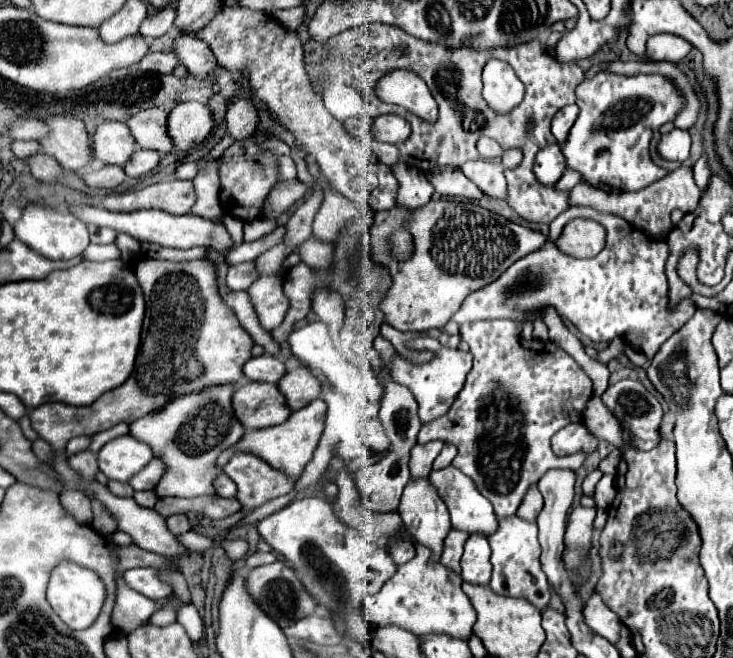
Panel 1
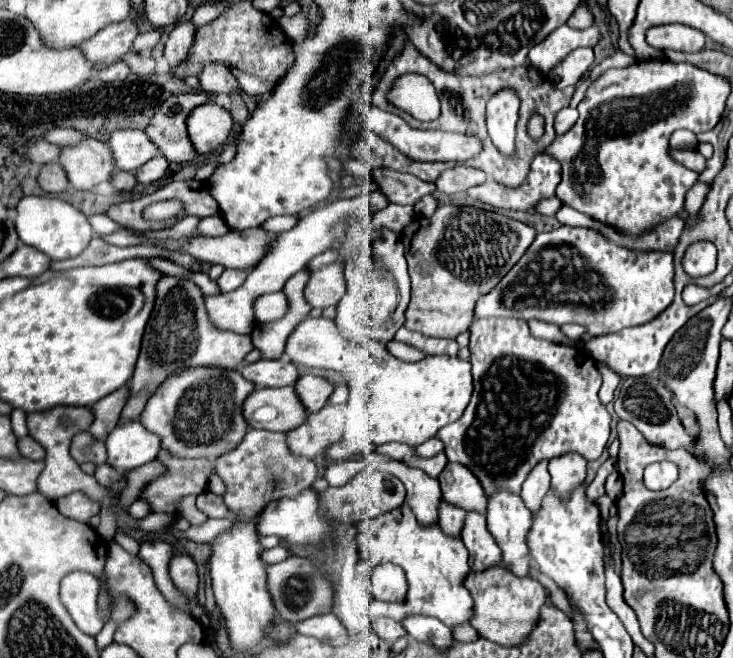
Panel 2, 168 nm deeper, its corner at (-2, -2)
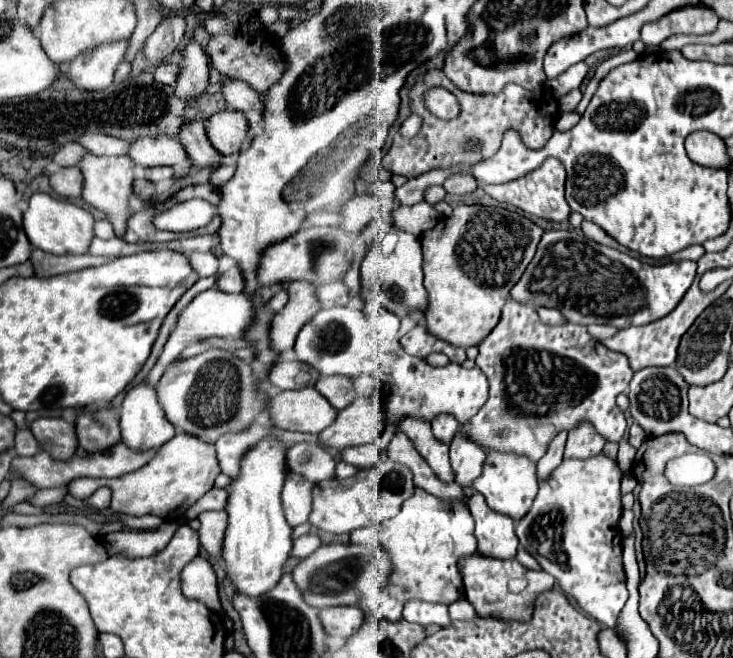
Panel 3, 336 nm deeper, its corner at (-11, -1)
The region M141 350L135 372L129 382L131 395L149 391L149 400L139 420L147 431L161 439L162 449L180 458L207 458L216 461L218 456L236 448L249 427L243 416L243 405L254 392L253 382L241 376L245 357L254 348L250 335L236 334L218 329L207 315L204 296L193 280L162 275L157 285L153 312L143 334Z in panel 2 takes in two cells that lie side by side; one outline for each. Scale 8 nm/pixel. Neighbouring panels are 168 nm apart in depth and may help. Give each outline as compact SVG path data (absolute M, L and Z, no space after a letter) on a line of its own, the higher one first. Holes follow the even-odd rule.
M165 274L158 282L154 309L143 336L135 372L129 382L131 395L145 390L154 393L162 382L186 367L219 367L239 371L245 357L254 348L250 335L236 334L212 325L204 296L193 280Z
M186 367L149 395L144 411L138 417L147 431L161 439L162 449L167 453L180 458L216 461L218 456L242 442L249 427L243 416L243 405L254 389L254 383L241 376L240 370Z

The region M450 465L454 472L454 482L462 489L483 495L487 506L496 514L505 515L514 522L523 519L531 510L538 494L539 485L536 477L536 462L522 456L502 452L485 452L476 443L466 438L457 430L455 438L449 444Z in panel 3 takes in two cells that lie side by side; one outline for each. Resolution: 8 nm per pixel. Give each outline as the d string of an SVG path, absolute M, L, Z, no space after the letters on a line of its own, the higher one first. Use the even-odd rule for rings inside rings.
M457 430L455 438L449 444L450 465L454 472L454 482L462 489L476 492L474 482L483 474L483 465L487 452L466 438Z
M488 452L483 465L483 474L476 479L474 486L476 492L483 495L487 506L492 511L518 522L531 510L539 491L536 462L528 461L526 458L514 454Z

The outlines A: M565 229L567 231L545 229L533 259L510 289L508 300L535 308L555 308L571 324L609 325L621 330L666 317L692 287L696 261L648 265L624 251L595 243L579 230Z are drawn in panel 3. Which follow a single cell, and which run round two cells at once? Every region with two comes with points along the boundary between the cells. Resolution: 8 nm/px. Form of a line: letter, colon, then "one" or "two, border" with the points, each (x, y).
A: one

